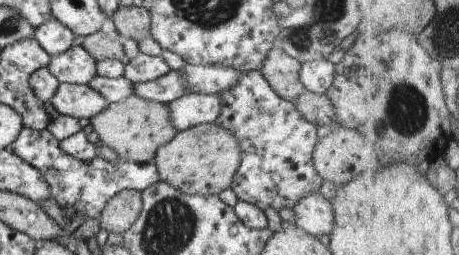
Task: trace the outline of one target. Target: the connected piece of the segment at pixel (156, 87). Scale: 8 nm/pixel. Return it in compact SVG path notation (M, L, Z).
M170 70L156 80L133 84L133 94L167 105L186 94L181 70Z

